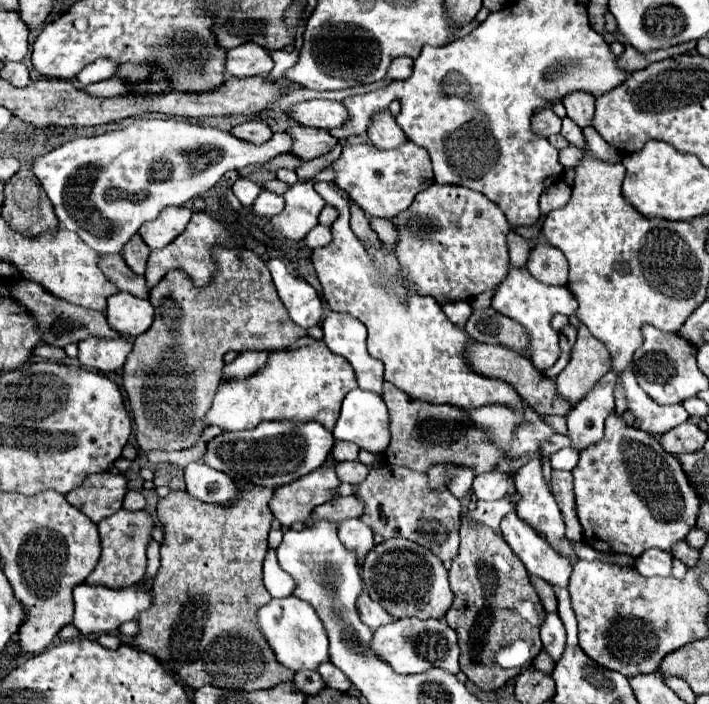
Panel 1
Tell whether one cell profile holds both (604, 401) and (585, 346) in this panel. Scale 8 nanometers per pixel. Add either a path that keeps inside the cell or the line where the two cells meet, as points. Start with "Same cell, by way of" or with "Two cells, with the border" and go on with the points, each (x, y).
Two cells, with the border (575, 405), (584, 396), (587, 396), (588, 392), (591, 392), (592, 388), (596, 385), (596, 382), (603, 378), (611, 369)

